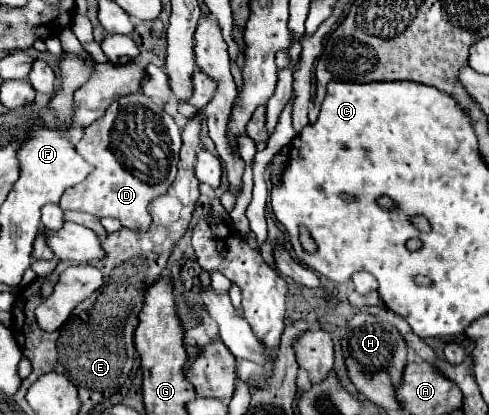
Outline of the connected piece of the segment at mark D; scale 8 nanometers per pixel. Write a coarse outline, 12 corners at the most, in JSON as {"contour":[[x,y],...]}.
{"contour":[[145,95],[113,101],[59,205],[147,231],[181,129]]}

